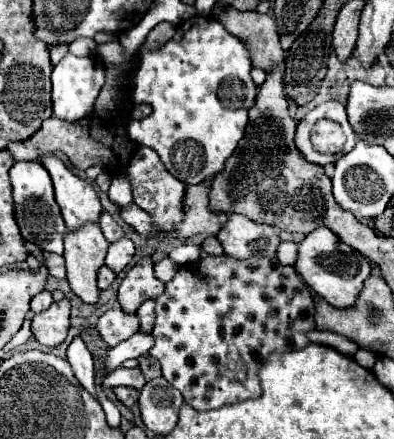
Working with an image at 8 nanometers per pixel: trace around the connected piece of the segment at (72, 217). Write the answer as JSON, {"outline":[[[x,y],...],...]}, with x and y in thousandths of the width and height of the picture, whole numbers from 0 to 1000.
{"outline":[[[112,349],[102,358],[102,371],[117,380],[117,390],[132,403],[142,462],[157,481],[157,494],[168,503],[168,517],[198,517],[218,503],[249,503],[259,485],[254,453],[228,417],[193,403],[142,353]]]}

